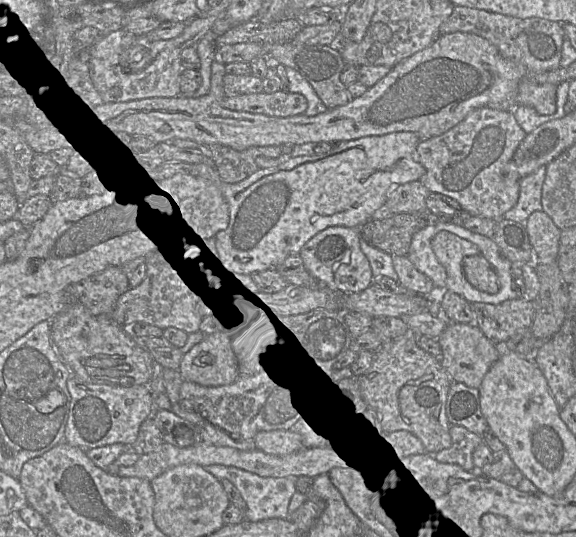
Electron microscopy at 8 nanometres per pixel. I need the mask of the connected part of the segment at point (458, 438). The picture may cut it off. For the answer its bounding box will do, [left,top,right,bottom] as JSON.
[435,425,484,472]

